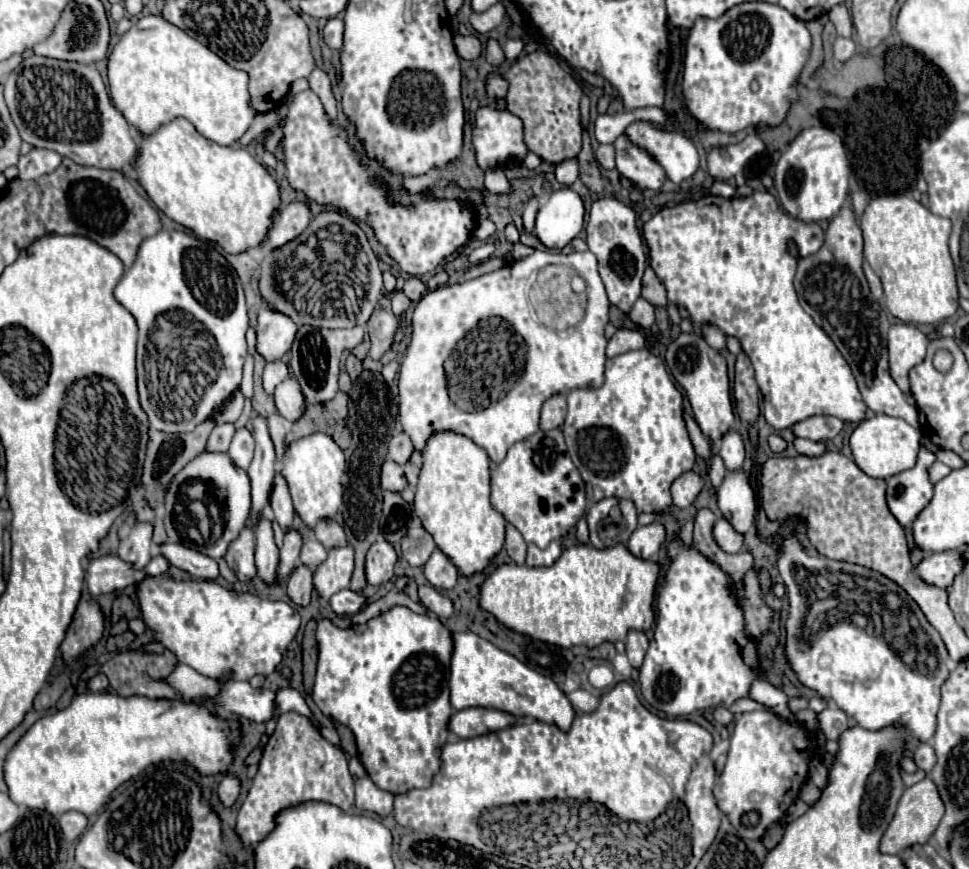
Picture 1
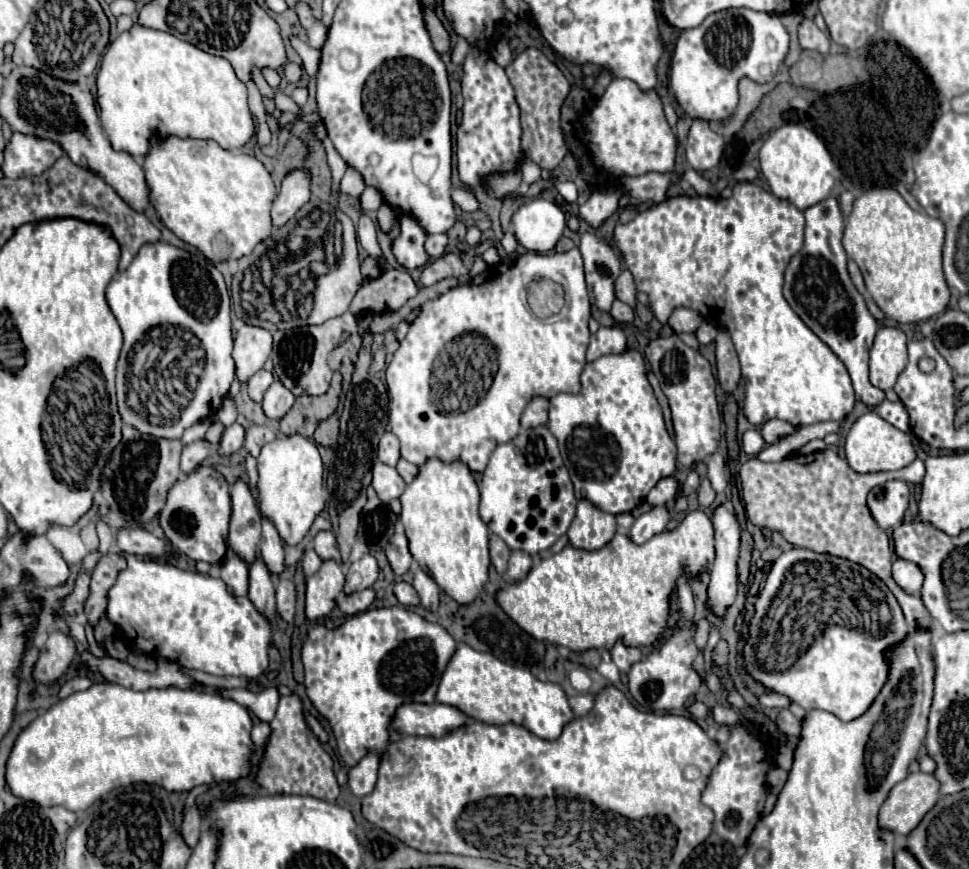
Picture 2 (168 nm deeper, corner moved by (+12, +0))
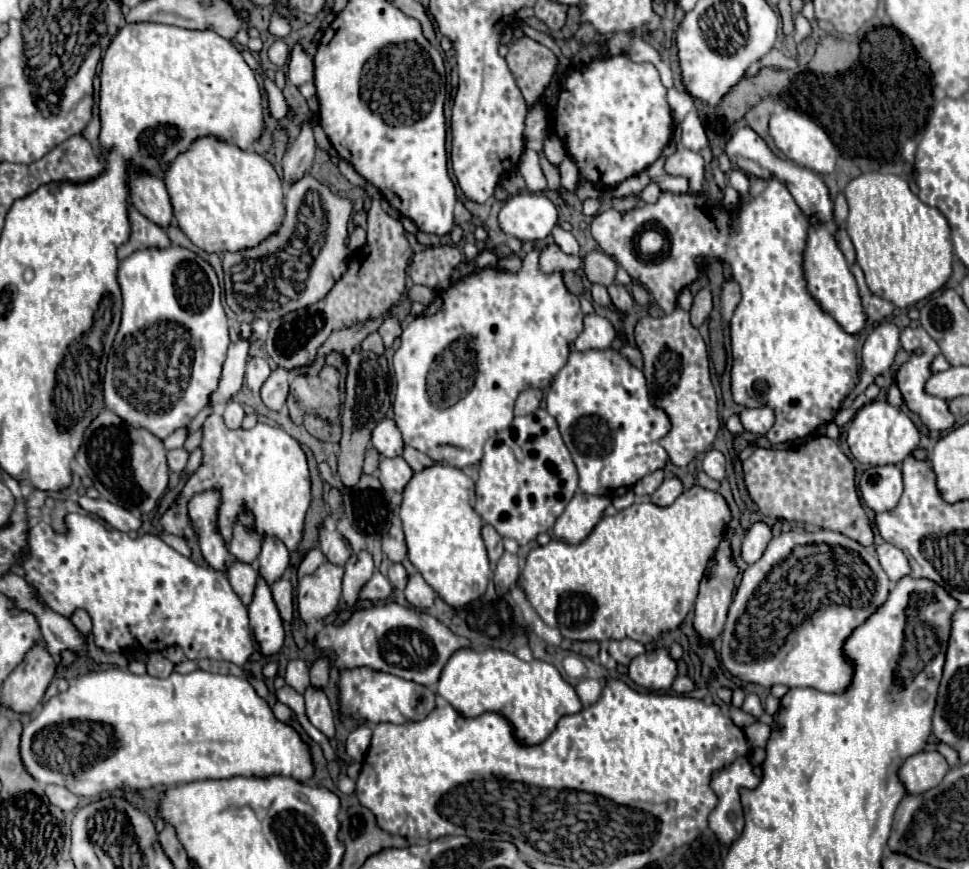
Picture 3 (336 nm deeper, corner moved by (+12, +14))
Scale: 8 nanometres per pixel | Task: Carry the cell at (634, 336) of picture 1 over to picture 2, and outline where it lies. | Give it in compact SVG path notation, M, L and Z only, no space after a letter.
M601 326L595 335L591 335L587 361L595 361L609 353L623 353L625 349L627 349L627 339L619 326Z

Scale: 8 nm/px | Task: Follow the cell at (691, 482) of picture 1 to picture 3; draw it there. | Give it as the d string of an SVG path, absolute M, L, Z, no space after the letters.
M661 469L655 471L655 473L651 473L651 475L647 475L647 477L643 477L643 479L637 481L637 485L633 487L635 497L651 497L651 495L657 491L657 487L663 483L663 479L665 479L665 475L663 475Z

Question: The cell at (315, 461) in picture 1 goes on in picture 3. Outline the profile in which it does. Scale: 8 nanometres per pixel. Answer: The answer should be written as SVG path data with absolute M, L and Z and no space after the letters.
M211 413L205 419L201 429L203 429L203 441L201 441L203 461L201 461L199 469L185 481L175 503L161 515L163 529L167 533L179 535L187 541L197 539L193 523L189 521L189 515L187 515L187 503L197 493L203 493L203 491L209 491L209 489L219 489L221 503L219 503L219 511L217 511L217 531L221 533L225 543L229 543L229 539L231 539L237 515L243 513L243 511L249 511L255 517L255 531L261 537L269 537L269 535L281 537L281 541L285 541L285 547L289 551L295 551L301 537L303 537L303 521L305 521L305 513L307 513L309 503L311 503L311 481L309 481L307 457L301 451L299 441L295 441L281 427L271 427L271 425L265 425L265 423L257 423L253 429L243 429L243 427L235 429L235 431L227 429L227 425L225 425L225 421L219 413Z

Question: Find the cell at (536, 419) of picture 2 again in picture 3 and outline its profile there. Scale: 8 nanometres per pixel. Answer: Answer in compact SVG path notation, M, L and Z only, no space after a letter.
M525 389L515 401L515 415L529 415L533 413L543 399L541 389Z

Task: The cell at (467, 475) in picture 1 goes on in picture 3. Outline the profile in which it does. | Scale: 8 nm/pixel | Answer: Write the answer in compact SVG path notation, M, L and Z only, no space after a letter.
M431 465L413 475L403 493L399 517L405 529L409 561L433 591L453 609L479 599L489 583L491 567L481 539L483 519L475 513L475 483L455 467Z

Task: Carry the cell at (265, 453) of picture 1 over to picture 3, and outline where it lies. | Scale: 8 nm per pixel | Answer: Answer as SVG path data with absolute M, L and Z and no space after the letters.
M241 513L237 525L233 529L233 539L229 541L229 553L237 561L253 563L261 551L261 537L253 531L253 517L249 513Z

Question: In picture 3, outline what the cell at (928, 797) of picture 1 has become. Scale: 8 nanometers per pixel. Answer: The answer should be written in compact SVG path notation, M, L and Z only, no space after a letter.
M921 751L901 765L899 779L909 793L923 793L937 787L947 771L949 765L939 751Z

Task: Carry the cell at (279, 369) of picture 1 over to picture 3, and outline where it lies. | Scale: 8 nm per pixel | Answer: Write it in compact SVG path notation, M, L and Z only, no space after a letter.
M253 357L253 359L249 359L249 363L247 363L245 383L249 385L251 391L257 393L257 391L261 389L261 385L267 381L269 373L271 373L269 363L267 363L263 357Z

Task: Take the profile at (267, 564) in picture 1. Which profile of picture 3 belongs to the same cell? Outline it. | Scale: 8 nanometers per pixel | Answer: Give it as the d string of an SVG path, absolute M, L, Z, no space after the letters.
M259 579L253 603L249 605L249 627L255 639L255 649L263 655L275 655L283 645L283 621L273 603L269 585Z

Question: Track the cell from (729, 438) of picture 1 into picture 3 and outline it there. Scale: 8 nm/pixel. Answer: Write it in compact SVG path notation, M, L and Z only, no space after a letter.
M707 451L705 459L703 459L703 471L711 477L711 479L717 479L721 481L725 477L725 457L721 451Z

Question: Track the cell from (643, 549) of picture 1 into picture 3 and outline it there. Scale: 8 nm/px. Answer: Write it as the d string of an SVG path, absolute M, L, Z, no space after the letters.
M667 477L667 479L661 483L661 487L651 495L651 501L653 501L655 505L665 507L665 505L671 505L681 493L683 493L683 483L681 483L681 479L679 479L679 477Z

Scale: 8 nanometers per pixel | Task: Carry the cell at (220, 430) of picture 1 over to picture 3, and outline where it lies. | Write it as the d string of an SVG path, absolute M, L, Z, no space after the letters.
M173 449L173 451L167 451L167 465L169 465L169 471L173 473L181 473L185 463L187 463L187 457L189 453L185 449Z

